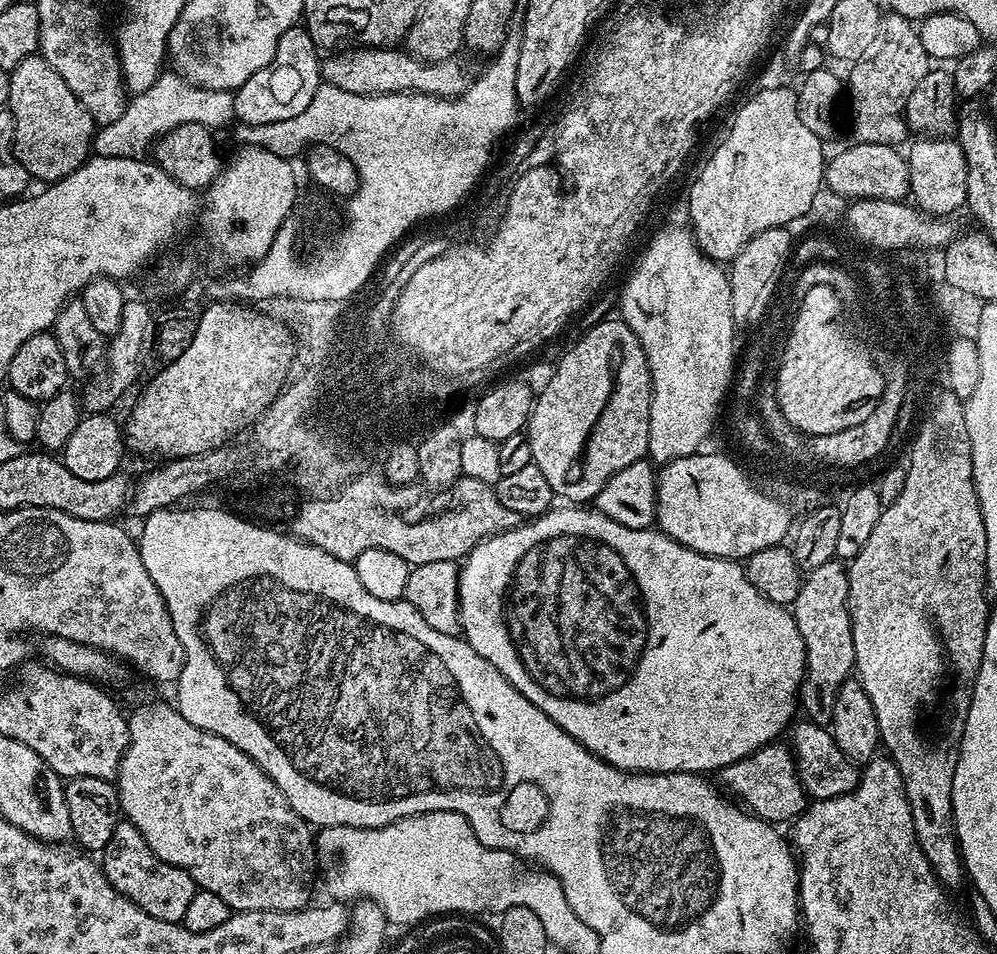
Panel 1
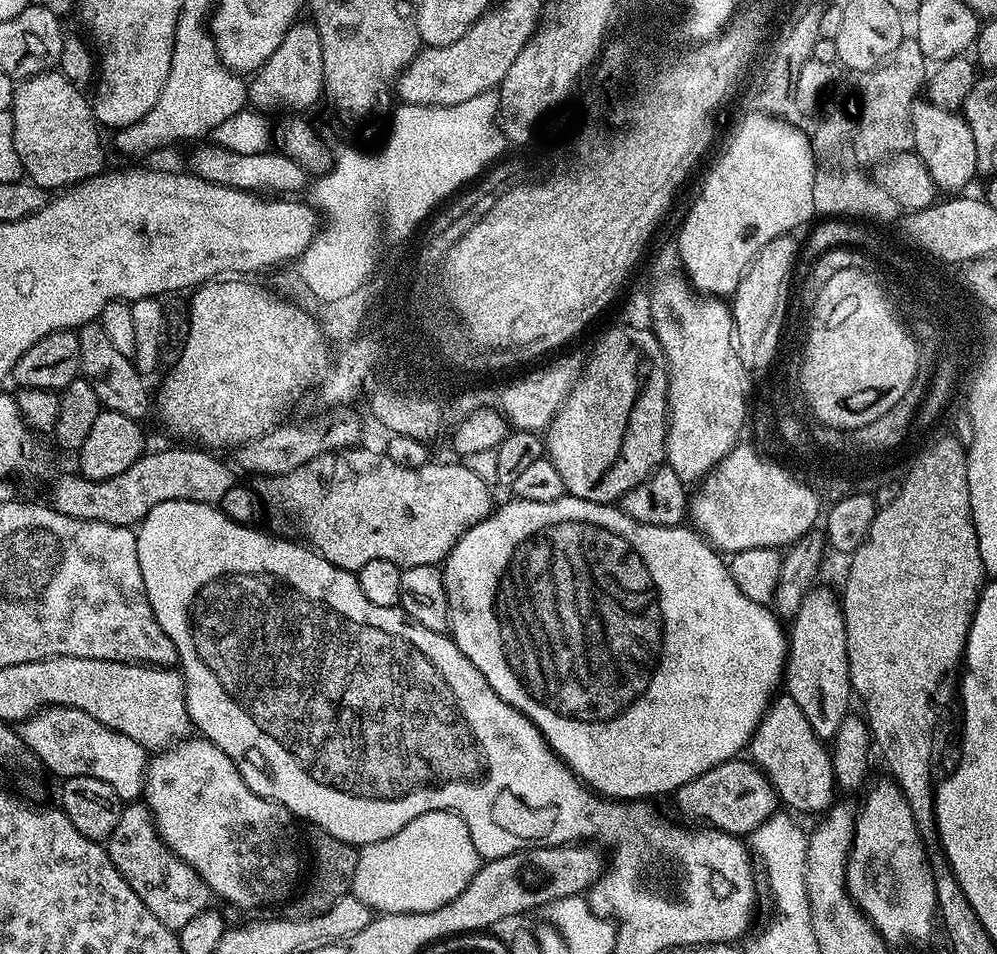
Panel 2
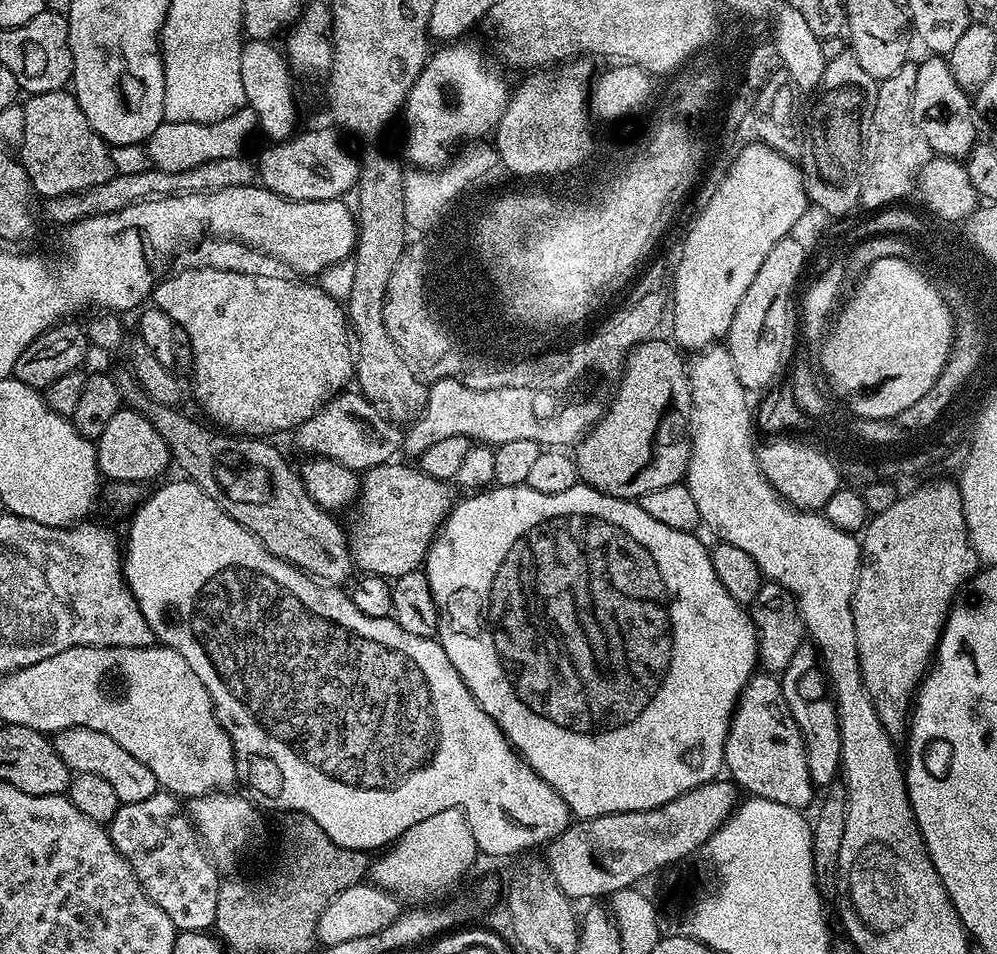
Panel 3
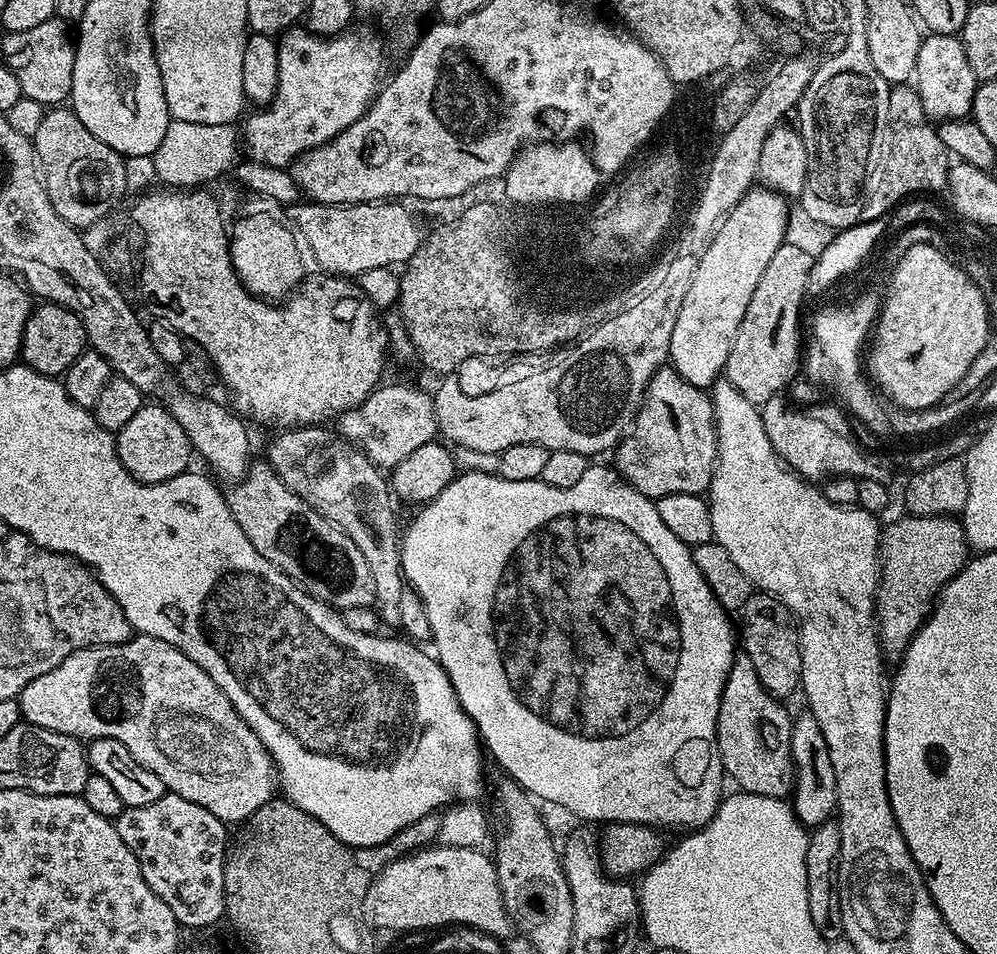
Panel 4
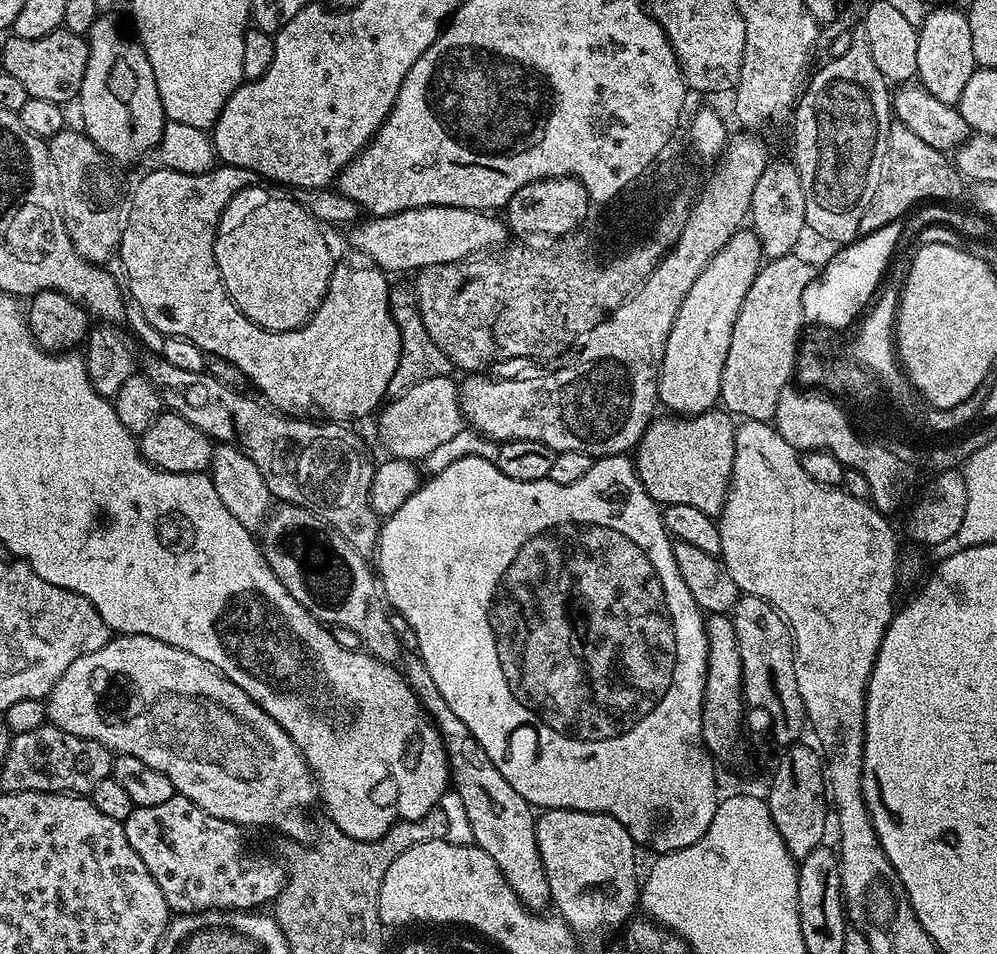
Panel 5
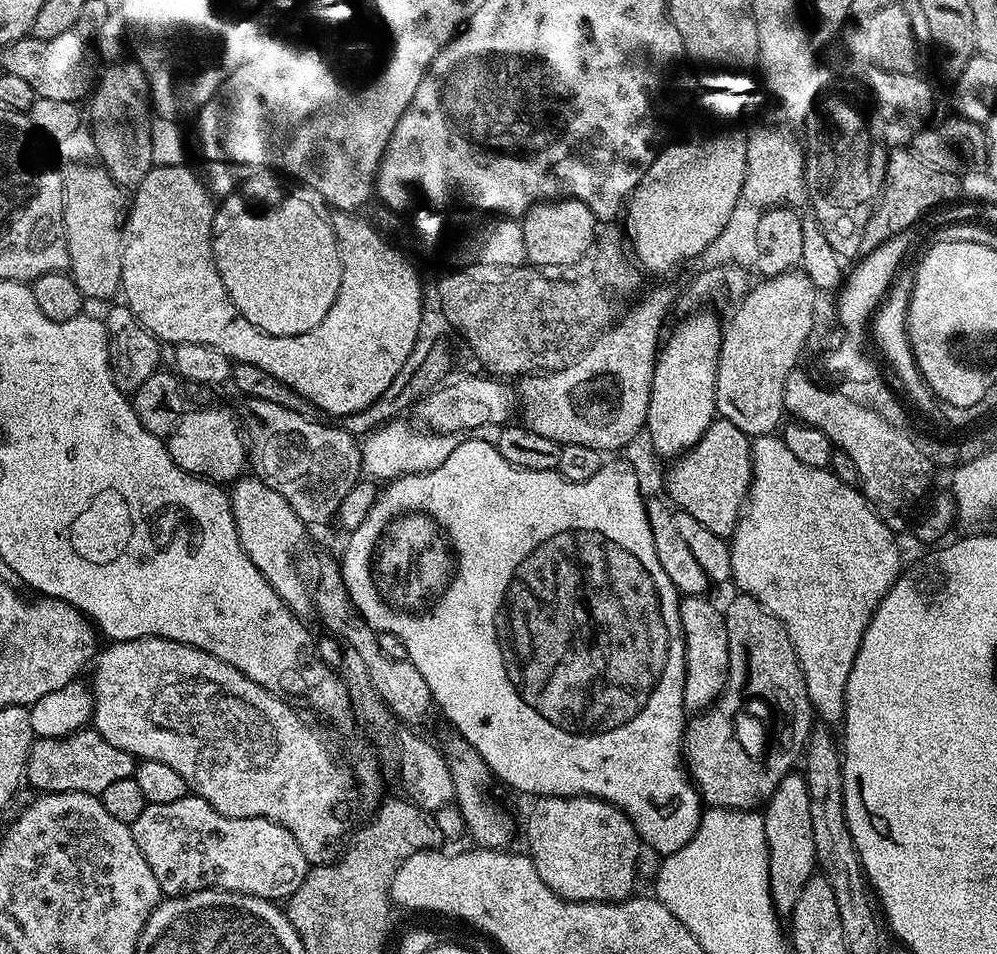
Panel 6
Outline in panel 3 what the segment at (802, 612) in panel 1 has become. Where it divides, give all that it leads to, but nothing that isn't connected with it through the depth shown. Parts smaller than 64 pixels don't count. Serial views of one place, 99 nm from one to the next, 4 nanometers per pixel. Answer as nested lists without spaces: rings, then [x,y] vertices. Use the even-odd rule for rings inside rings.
[[[808,642],[801,644],[794,658],[790,658],[790,662],[784,667],[779,681],[782,694],[786,698],[786,706],[790,706],[790,714],[794,722],[798,722],[798,730],[804,739],[806,766],[810,766],[813,785],[827,786],[837,779],[840,772],[842,738],[836,702],[830,695],[828,677],[817,649]]]

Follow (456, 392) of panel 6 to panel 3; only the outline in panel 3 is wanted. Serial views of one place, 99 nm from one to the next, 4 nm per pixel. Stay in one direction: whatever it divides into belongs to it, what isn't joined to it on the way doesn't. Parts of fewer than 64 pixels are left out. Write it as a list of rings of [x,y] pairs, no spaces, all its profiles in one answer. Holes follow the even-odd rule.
[[[352,390],[339,393],[306,423],[299,425],[292,438],[298,449],[308,456],[324,456],[338,460],[355,472],[365,472],[374,466],[393,461],[403,449],[403,429],[388,417],[379,405],[366,399],[361,393]]]

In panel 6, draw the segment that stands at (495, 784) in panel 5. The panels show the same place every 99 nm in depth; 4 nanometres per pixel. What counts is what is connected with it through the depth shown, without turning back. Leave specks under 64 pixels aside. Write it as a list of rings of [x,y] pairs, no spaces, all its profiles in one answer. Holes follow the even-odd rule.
[[[445,728],[439,738],[436,738],[443,756],[450,768],[450,776],[454,784],[454,804],[464,819],[464,827],[467,835],[473,836],[477,845],[485,848],[504,850],[509,847],[508,839],[512,836],[512,824],[508,816],[500,808],[495,808],[488,801],[488,795],[492,792],[494,777],[485,760],[455,729]]]

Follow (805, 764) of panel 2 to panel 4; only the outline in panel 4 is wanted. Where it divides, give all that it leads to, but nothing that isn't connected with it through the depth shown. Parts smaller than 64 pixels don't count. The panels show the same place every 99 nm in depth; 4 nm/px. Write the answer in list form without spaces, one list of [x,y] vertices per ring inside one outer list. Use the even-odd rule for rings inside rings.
[[[743,654],[737,655],[732,661],[732,669],[718,706],[716,745],[727,779],[731,783],[733,780],[736,783],[735,787],[741,792],[784,798],[792,791],[794,773],[790,754],[790,734],[793,717],[788,716],[787,710],[780,704],[783,703],[762,686],[750,658]]]

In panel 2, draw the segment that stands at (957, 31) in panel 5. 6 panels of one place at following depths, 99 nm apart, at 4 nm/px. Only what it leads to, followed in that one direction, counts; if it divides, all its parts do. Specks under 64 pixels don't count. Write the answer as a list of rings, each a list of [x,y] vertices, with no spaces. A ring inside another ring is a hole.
[[[927,98],[912,103],[914,151],[922,158],[934,178],[937,189],[944,194],[960,194],[972,179],[977,179],[978,150],[974,150],[974,134],[959,111],[943,108]]]

